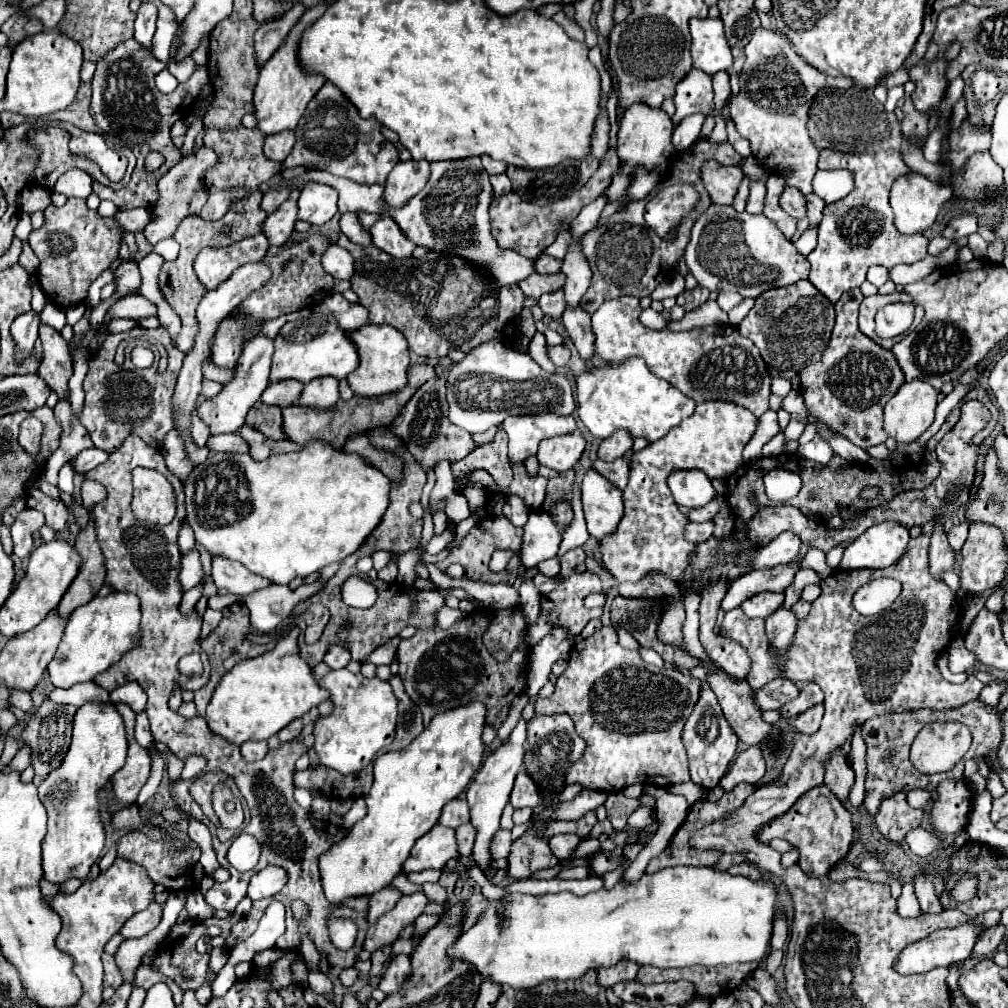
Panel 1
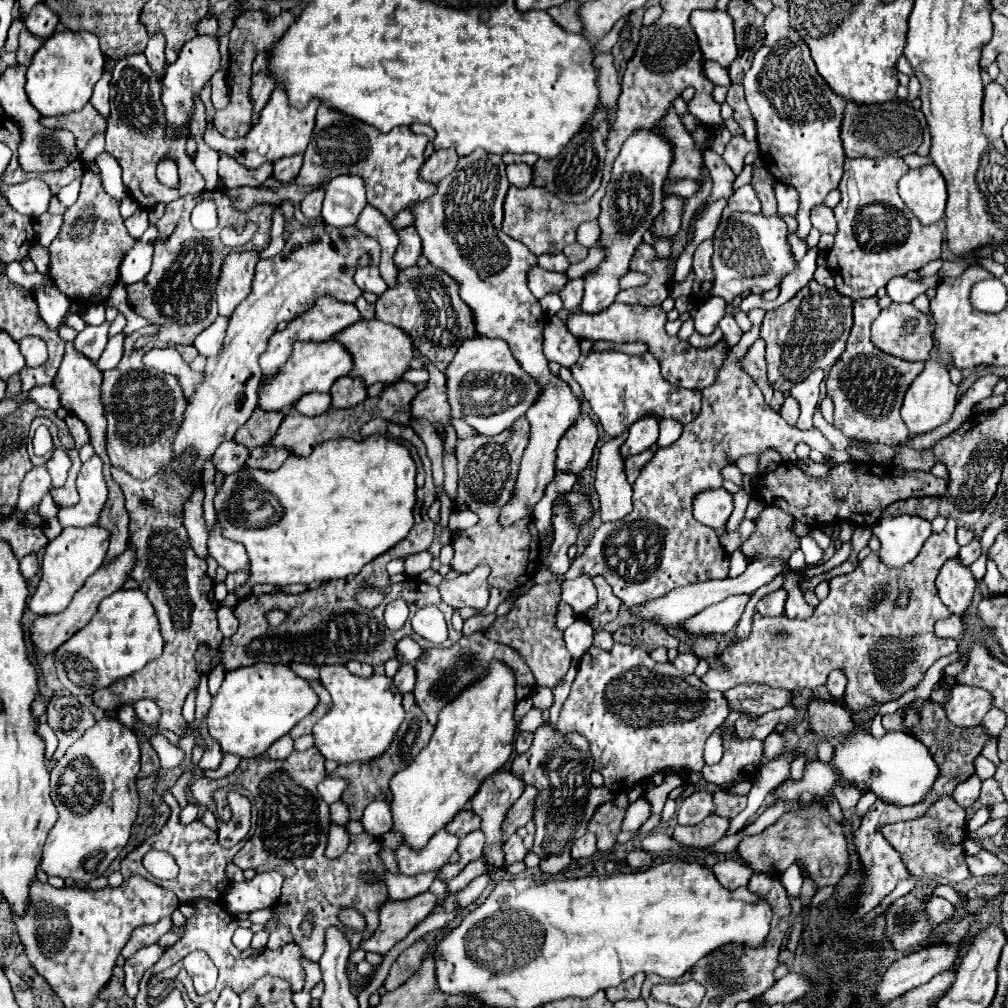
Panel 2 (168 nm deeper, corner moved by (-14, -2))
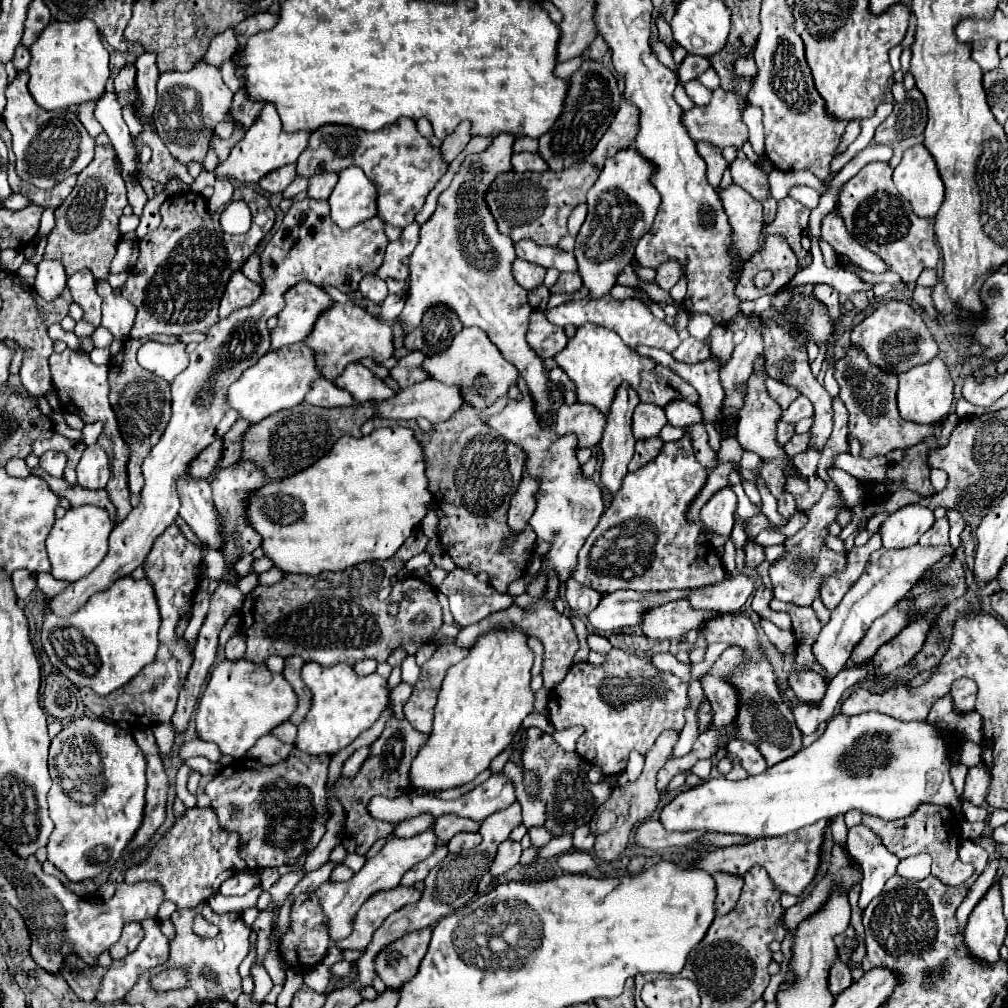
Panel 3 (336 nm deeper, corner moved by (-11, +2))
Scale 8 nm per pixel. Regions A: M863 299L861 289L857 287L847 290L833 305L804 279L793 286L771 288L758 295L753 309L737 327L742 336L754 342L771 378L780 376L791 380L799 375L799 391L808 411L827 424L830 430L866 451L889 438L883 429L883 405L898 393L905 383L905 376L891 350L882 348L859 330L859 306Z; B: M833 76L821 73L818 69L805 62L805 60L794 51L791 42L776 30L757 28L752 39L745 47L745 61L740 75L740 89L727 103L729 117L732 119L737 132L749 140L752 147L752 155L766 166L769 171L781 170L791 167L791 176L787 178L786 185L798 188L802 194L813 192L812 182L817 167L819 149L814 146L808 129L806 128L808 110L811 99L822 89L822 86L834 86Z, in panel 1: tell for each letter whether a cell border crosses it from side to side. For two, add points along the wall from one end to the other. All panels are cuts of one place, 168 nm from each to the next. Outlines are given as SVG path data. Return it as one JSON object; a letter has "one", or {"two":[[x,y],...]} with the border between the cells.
{"A":{"two":[[833,305],[834,324],[827,346],[819,358],[806,365],[799,374]]},"B":"one"}

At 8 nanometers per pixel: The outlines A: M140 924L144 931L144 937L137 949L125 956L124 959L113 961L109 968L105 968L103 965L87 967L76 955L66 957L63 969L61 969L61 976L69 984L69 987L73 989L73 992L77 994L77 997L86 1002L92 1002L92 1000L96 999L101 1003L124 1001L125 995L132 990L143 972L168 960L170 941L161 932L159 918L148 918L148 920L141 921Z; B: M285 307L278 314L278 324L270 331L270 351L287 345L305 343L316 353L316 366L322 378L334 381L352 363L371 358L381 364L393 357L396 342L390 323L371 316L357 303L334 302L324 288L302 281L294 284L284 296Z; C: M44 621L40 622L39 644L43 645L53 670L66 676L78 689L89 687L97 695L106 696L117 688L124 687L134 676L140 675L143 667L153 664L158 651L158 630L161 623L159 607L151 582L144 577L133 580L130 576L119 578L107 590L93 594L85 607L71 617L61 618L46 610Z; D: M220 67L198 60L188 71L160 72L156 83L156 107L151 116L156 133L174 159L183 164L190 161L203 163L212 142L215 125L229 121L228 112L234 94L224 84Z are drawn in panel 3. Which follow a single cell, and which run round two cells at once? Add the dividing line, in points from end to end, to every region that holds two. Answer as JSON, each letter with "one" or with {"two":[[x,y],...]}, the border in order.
{"A":{"two":[[108,968],[97,988],[96,998]]},"B":{"two":[[334,302],[317,318],[311,331],[303,340],[304,342]]},"C":"one","D":"one"}

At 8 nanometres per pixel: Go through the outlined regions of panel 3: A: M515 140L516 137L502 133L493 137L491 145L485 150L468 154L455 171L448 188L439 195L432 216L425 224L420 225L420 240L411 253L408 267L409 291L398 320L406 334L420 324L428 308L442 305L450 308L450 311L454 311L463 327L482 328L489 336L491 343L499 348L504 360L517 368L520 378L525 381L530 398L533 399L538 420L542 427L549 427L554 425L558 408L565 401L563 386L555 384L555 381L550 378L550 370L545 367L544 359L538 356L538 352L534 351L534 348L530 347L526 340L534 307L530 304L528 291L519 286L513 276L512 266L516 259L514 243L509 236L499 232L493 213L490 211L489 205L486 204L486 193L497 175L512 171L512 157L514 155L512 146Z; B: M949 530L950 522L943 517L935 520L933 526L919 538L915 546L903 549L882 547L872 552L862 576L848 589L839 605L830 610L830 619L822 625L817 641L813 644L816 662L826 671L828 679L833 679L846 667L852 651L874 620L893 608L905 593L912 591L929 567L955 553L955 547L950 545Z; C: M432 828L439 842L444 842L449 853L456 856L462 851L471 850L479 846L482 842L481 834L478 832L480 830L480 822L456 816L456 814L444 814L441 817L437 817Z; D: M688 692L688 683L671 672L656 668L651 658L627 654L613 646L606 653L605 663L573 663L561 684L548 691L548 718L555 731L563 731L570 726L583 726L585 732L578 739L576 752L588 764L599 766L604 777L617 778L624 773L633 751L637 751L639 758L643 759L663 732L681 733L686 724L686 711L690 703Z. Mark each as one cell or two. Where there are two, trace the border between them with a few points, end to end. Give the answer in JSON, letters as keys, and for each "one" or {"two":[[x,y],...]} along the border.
{"A":"one","B":{"two":[[918,544],[926,546],[949,545]]},"C":{"two":[[477,831],[455,833],[444,843]]},"D":"one"}

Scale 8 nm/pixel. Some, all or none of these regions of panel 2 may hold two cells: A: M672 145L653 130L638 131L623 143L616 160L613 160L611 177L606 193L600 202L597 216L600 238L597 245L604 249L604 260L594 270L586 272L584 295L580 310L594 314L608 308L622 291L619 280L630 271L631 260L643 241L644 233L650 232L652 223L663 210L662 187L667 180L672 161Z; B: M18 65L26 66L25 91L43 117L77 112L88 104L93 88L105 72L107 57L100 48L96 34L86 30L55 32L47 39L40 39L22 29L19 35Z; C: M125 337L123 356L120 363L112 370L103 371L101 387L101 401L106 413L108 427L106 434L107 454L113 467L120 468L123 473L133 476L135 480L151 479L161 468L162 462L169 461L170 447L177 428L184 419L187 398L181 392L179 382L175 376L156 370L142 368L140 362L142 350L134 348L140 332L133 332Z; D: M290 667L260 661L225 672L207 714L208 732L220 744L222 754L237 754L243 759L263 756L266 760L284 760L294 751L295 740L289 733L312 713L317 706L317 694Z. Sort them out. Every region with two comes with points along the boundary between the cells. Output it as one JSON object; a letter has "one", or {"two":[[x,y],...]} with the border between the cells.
{"A":"one","B":{"two":[[45,39],[33,54],[27,67]]},"C":"one","D":{"two":[[288,735],[282,735],[263,755]]}}

